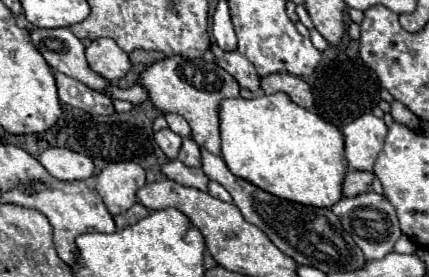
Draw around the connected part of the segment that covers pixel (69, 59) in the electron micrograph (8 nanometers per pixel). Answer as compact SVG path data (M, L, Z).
M52 28L52 30L32 30L32 44L42 52L46 62L70 76L78 82L86 84L88 88L106 94L108 86L112 84L108 78L100 76L90 68L84 56L84 44L70 32L70 28Z

